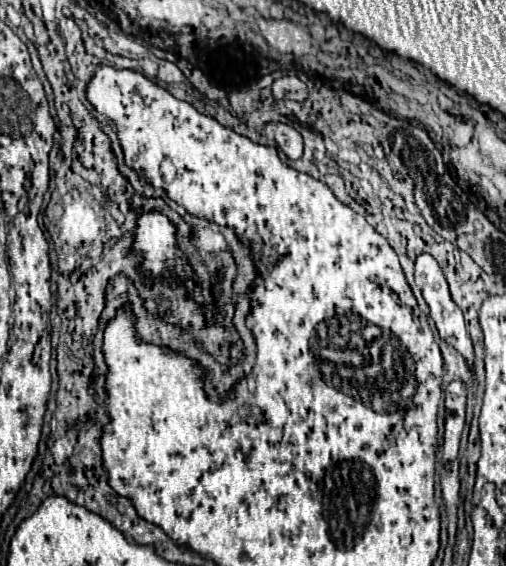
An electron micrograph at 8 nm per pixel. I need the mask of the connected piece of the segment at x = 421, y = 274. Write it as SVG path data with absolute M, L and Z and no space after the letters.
M426 252L420 254L420 256L416 256L416 260L414 260L414 282L416 282L416 286L422 290L422 296L424 296L426 304L430 306L430 316L434 318L440 336L464 356L470 372L474 372L474 344L472 344L472 338L470 338L470 334L466 332L466 324L462 310L460 310L460 308L452 302L452 298L450 298L448 282L446 282L446 278L444 278L444 274L442 274L442 268L440 268L438 262L434 260L434 256L430 256L430 254L426 254Z

